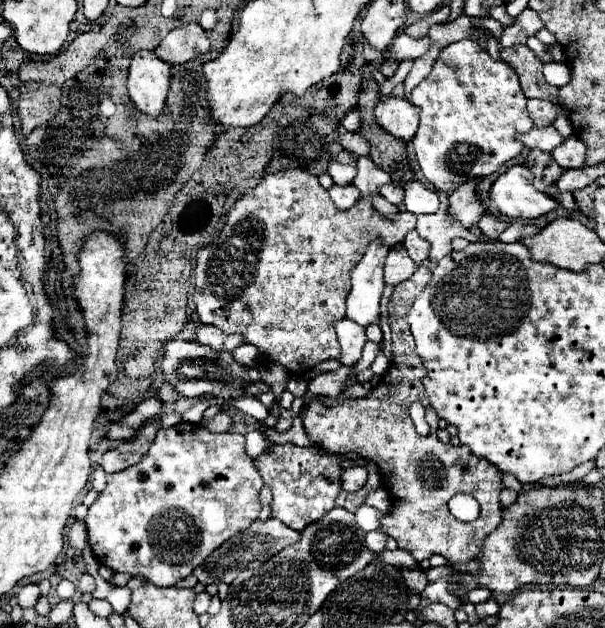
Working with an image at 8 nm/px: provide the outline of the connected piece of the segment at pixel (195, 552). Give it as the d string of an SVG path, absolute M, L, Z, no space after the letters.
M188 422L160 428L150 450L138 464L106 474L106 478L106 488L98 494L84 518L90 548L110 570L142 576L156 586L174 586L178 580L190 576L212 550L246 530L258 518L258 492L264 486L262 476L244 450L242 434L212 434L204 426Z

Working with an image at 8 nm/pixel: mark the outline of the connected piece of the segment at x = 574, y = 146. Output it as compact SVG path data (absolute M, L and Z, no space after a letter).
M570 136L558 148L552 150L552 156L558 162L558 166L562 166L564 170L580 168L580 166L584 166L586 146L584 146L584 142L578 136Z

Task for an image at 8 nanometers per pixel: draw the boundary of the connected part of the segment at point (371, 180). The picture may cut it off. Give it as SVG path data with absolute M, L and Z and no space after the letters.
M368 156L358 158L356 168L358 174L354 178L354 186L360 190L360 200L370 200L372 196L380 196L380 186L392 184L390 174L378 168Z

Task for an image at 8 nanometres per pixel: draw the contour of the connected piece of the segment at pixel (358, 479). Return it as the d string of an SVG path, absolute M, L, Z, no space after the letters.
M352 466L342 472L342 486L346 492L356 492L366 484L368 470L366 466Z

